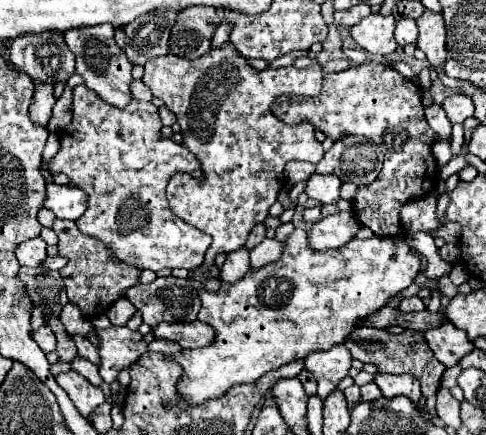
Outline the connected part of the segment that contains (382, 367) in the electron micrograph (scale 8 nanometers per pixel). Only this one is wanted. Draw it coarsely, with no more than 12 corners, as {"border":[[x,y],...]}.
{"border":[[357,326],[343,342],[379,372],[413,374],[427,411],[445,366],[421,332]]}

